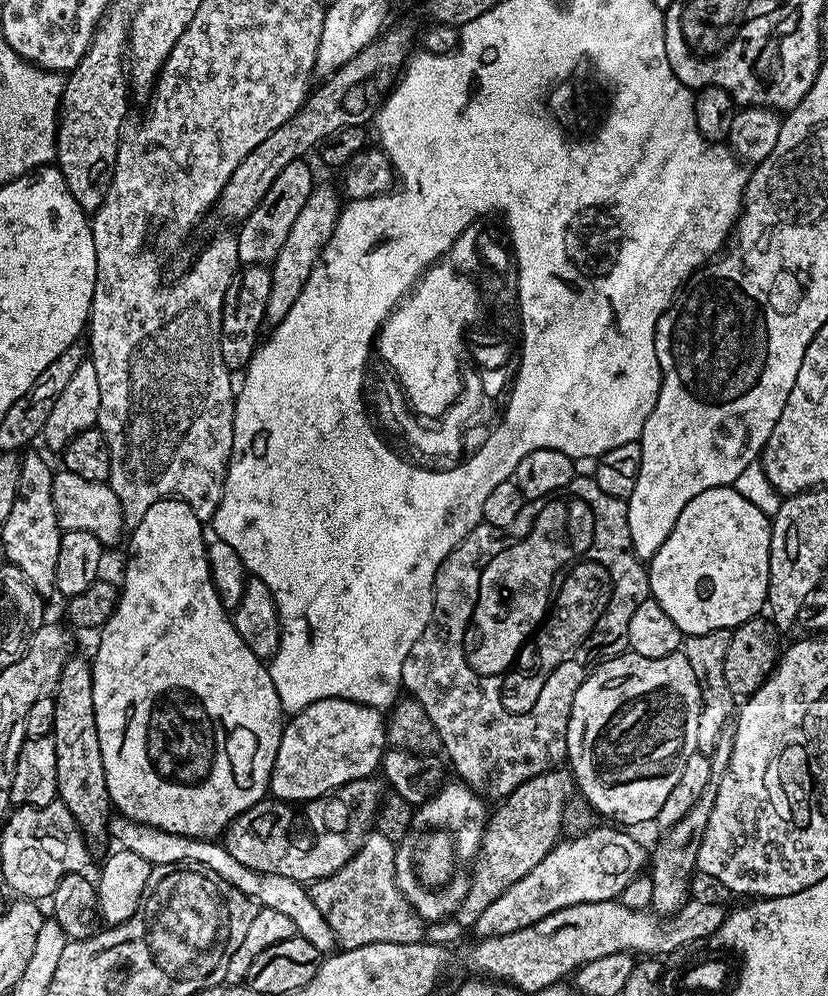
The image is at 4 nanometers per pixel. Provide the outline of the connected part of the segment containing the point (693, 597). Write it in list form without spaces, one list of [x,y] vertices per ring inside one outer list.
[[[735,486],[702,490],[678,514],[674,530],[658,546],[652,559],[647,561],[648,591],[651,599],[666,610],[666,618],[678,626],[684,636],[697,636],[714,630],[737,628],[742,622],[761,615],[768,598],[770,574],[770,534],[772,521],[758,506],[746,502]]]

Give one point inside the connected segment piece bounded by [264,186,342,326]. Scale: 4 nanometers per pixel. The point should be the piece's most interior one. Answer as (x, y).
(291, 269)

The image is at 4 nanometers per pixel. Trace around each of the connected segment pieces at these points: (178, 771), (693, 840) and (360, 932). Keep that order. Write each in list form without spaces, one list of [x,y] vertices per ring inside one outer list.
[[[169,498],[154,502],[140,523],[131,529],[132,557],[124,568],[124,584],[119,589],[119,600],[112,616],[99,629],[100,645],[96,648],[96,660],[92,666],[92,693],[94,694],[94,718],[98,726],[98,742],[102,750],[102,766],[106,774],[108,796],[113,809],[140,824],[149,824],[170,834],[182,834],[195,840],[210,840],[219,837],[234,818],[238,818],[250,806],[269,795],[272,771],[280,745],[282,709],[278,690],[274,690],[272,673],[265,661],[258,659],[254,650],[242,642],[229,609],[224,607],[208,561],[208,544],[204,540],[205,525],[184,500]]]
[[[707,790],[701,793],[700,797],[694,802],[694,806],[690,806],[690,810],[684,818],[678,818],[678,822],[674,822],[674,826],[665,828],[659,833],[660,841],[657,842],[656,849],[651,849],[652,902],[650,908],[655,915],[661,918],[673,916],[690,899],[690,871],[688,872],[688,868],[690,870],[696,868],[698,846],[702,840],[702,834],[706,828],[706,822],[713,804],[714,795],[711,791]]]
[[[369,832],[354,858],[342,870],[311,881],[310,891],[314,906],[326,918],[341,949],[374,942],[418,944],[425,939],[425,921],[406,902],[396,881],[396,844],[380,832]]]

